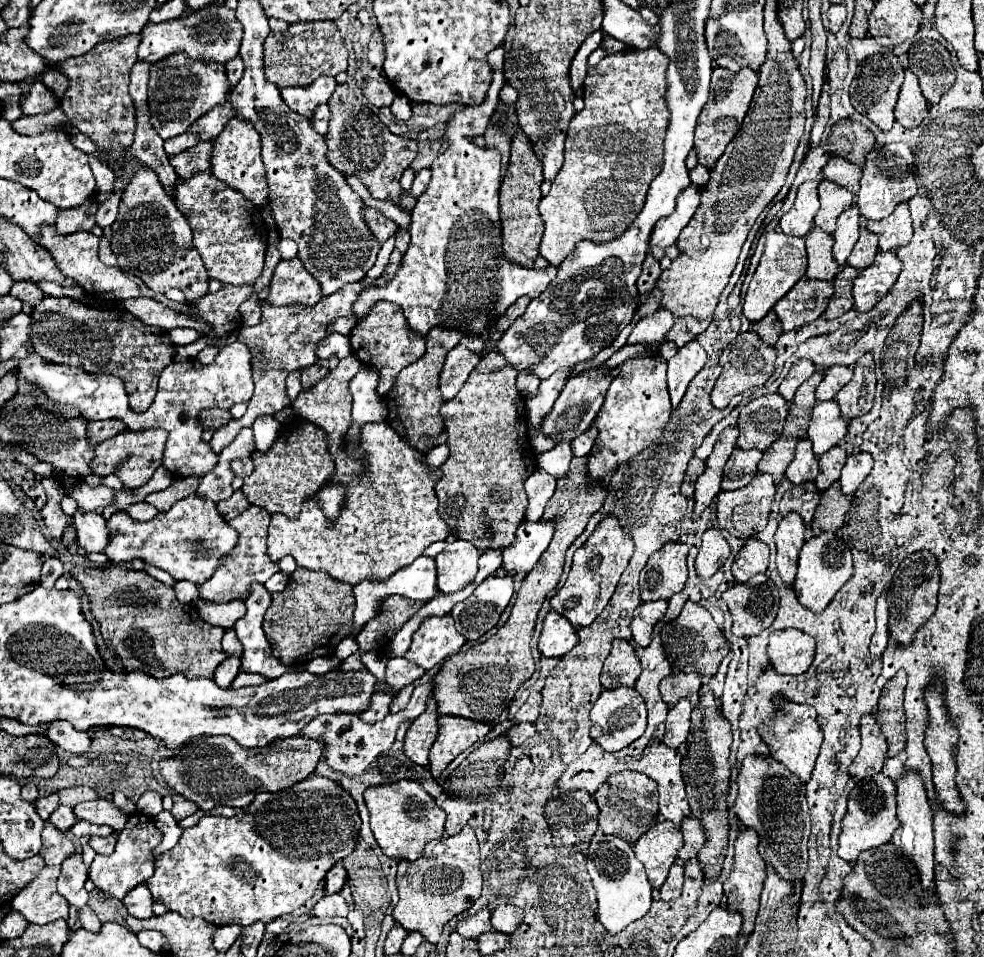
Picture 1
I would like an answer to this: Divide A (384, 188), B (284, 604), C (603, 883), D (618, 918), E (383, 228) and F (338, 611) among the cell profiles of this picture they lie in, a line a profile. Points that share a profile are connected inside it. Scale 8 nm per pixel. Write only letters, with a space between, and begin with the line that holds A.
A
B F
C D
E

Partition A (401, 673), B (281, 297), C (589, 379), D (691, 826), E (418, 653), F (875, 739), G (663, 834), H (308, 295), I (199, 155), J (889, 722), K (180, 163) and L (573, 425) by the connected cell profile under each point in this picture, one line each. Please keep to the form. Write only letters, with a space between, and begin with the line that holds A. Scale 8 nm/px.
A
B H
C L
D
E
F
G
I K
J

